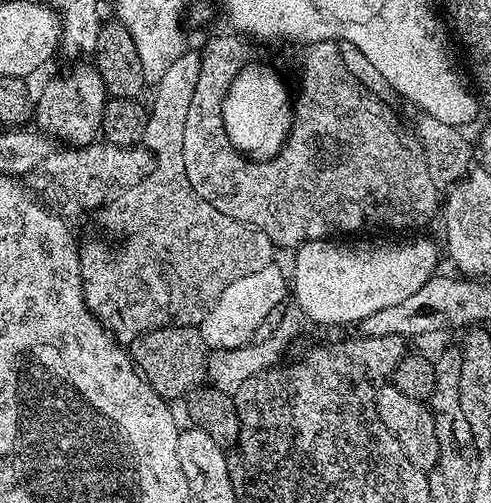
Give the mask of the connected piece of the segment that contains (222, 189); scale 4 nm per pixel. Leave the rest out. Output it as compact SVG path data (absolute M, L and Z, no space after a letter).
M318 45L307 54L307 62L304 62L304 97L300 98L299 107L293 111L292 130L284 141L284 147L278 153L264 161L249 160L240 151L235 150L226 136L226 128L220 130L216 126L216 106L210 108L210 104L198 104L194 108L194 102L190 102L190 109L186 115L186 128L182 132L182 160L186 164L186 180L202 196L203 201L208 201L218 211L234 220L244 222L248 227L261 230L270 238L276 248L292 246L298 248L304 242L322 242L335 239L337 236L360 236L363 230L416 230L424 226L432 217L437 217L442 206L441 191L434 184L434 176L430 176L430 168L426 168L426 156L422 152L420 142L415 139L411 131L406 132L397 116L370 91L365 84L356 84L348 79L344 67L340 65L340 59L336 49L329 45Z

